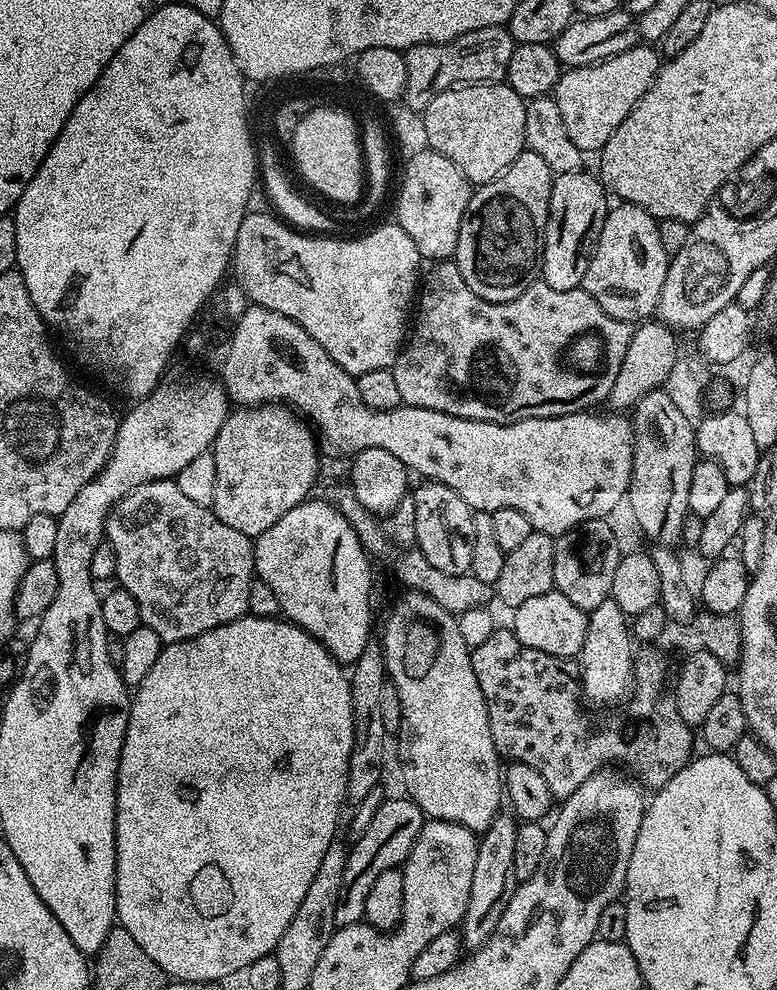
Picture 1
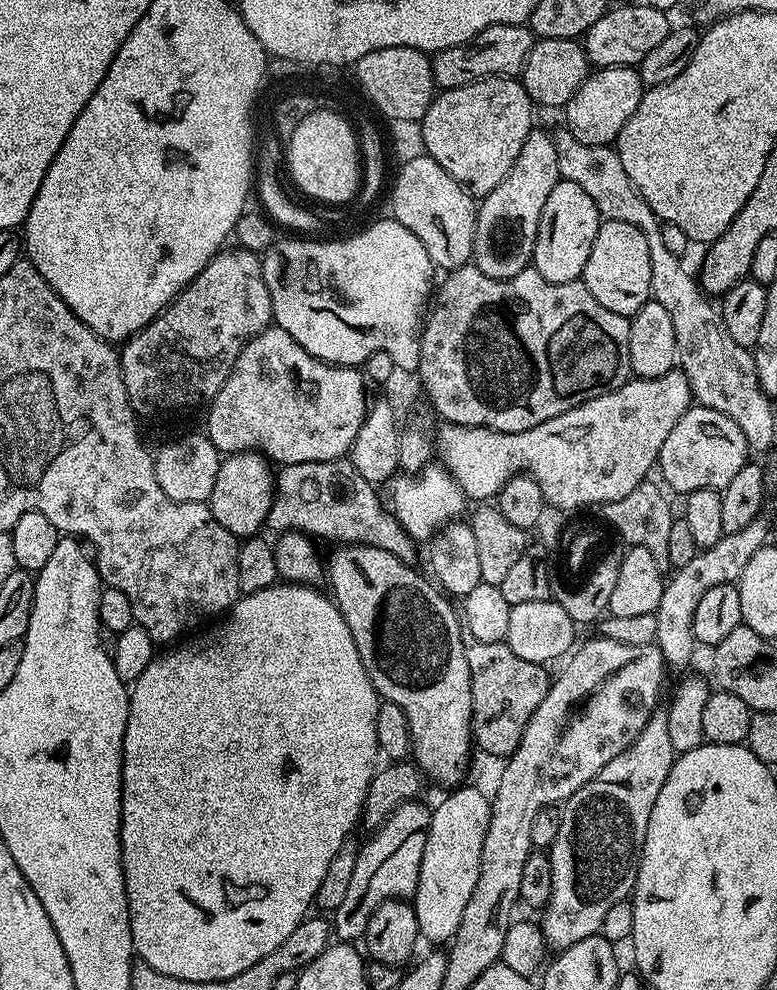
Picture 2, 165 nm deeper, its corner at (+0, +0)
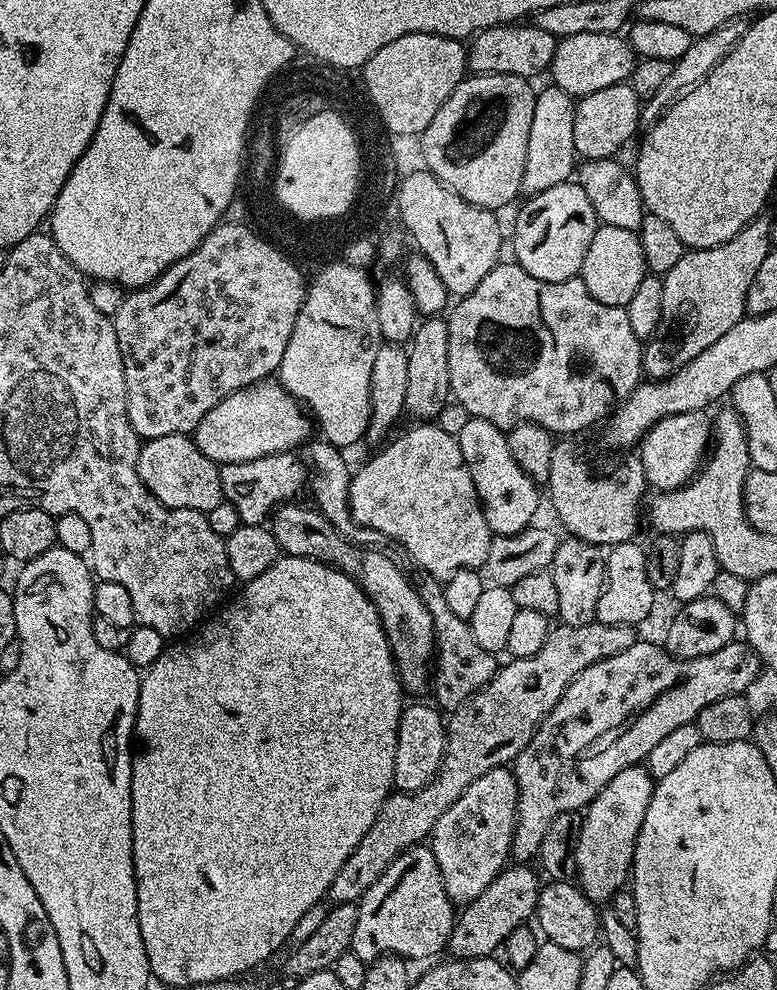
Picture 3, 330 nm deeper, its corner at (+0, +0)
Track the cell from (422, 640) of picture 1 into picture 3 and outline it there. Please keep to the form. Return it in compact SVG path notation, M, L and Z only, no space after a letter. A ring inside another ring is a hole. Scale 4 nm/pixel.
M289 502L279 505L270 517L270 527L274 538L278 542L281 553L285 556L297 556L298 558L310 558L323 564L330 564L339 572L344 572L355 580L367 595L370 602L377 610L377 616L381 622L381 628L388 639L388 645L392 652L392 661L396 664L396 675L400 678L400 683L409 693L420 692L429 687L430 669L434 664L434 649L436 646L436 635L434 634L434 622L430 610L426 610L423 595L418 591L417 585L412 584L404 577L404 572L391 559L391 555L382 552L370 552L362 548L357 548L346 538L338 534L338 530L329 520L316 511L315 507L308 508L301 502Z

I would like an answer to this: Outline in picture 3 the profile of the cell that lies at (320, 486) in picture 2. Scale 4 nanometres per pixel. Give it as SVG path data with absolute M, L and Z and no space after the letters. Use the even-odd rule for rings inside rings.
M279 452L250 462L230 462L220 465L222 494L226 503L234 506L241 524L264 524L276 511L277 507L297 499L300 491L305 491L310 480L310 473L305 461L297 453Z

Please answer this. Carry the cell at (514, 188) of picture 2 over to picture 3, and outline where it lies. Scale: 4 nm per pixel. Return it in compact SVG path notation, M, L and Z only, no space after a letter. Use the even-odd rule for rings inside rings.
M547 86L536 92L534 118L530 121L530 142L526 142L526 170L522 170L521 193L525 197L542 194L550 186L569 183L578 168L574 146L576 100L561 88Z

